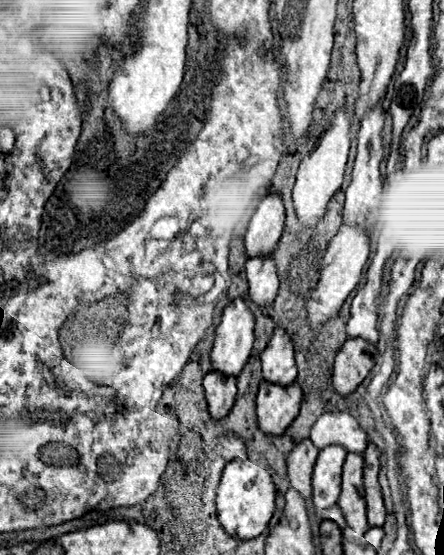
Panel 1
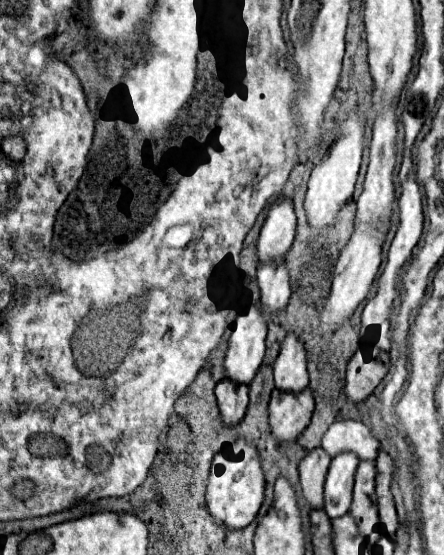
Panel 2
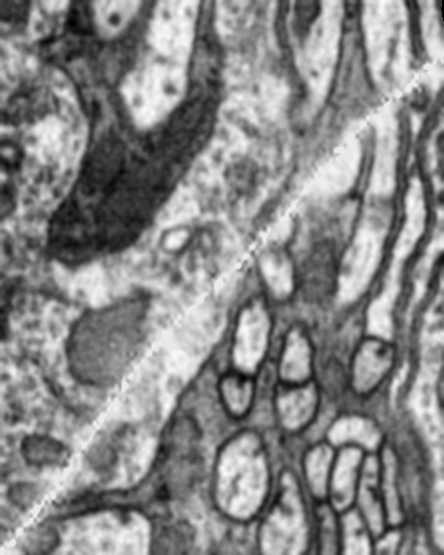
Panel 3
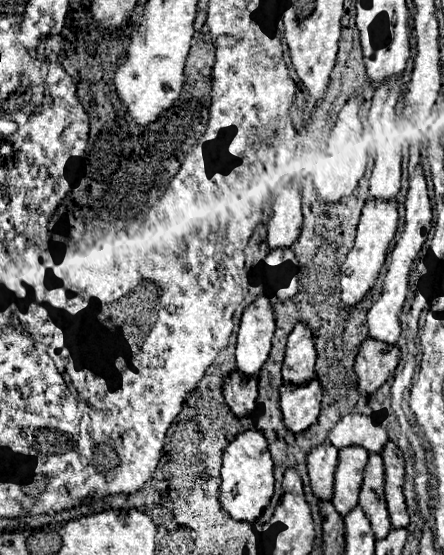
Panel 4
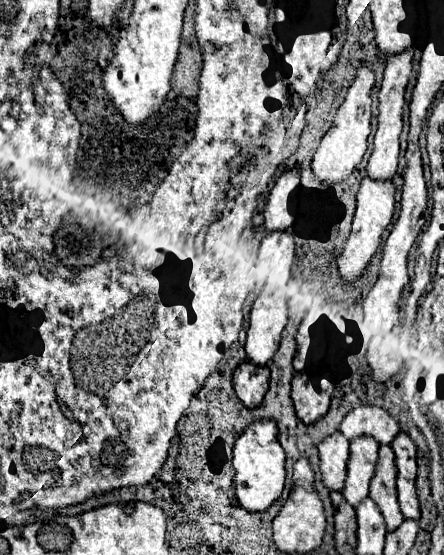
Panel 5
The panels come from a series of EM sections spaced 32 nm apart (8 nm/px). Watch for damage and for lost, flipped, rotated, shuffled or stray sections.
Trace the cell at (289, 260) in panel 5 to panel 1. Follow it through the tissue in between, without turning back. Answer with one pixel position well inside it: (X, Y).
(262, 280)

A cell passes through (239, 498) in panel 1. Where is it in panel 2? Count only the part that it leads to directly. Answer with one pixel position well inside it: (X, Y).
(235, 483)

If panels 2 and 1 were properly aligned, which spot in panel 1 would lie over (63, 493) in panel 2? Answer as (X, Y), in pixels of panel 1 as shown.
(75, 502)

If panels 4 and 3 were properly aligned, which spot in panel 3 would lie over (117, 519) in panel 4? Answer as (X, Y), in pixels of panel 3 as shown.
(114, 517)

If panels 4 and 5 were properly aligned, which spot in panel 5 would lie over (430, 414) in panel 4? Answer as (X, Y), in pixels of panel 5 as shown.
(440, 407)

